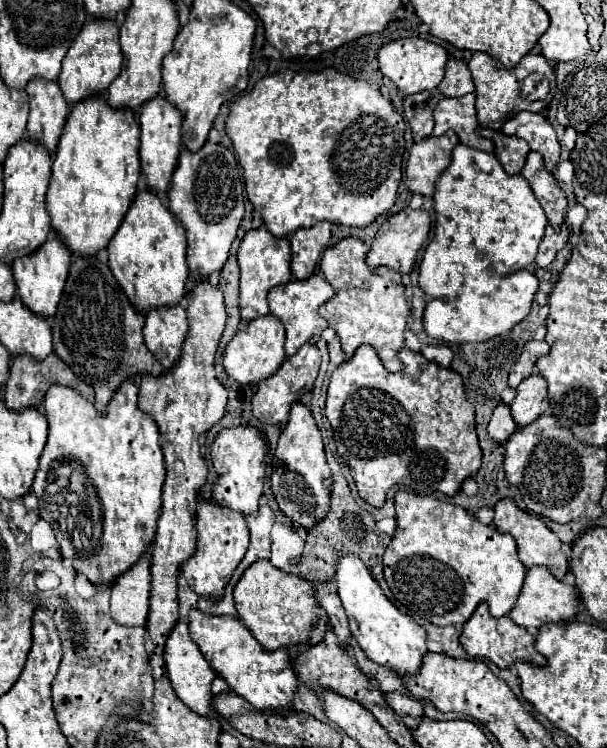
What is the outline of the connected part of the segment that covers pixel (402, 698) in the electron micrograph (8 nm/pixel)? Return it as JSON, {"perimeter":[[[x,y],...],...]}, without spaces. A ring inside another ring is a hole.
{"perimeter":[[[388,693],[386,695],[388,705],[402,717],[402,721],[406,723],[408,729],[418,729],[418,725],[424,719],[424,705],[422,701],[414,699],[412,695],[404,695],[404,693]]]}

